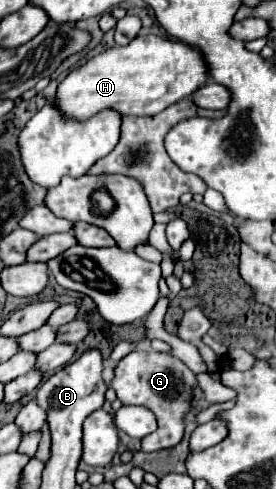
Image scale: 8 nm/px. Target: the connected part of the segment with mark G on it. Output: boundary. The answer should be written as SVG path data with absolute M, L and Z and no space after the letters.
M133 351L117 363L111 387L115 389L119 401L123 405L149 407L155 413L157 423L159 423L159 429L155 433L149 433L149 437L141 441L143 451L159 451L159 449L175 447L181 441L183 429L185 429L183 417L189 411L191 389L195 383L197 383L195 373L179 359L171 357L169 353Z

